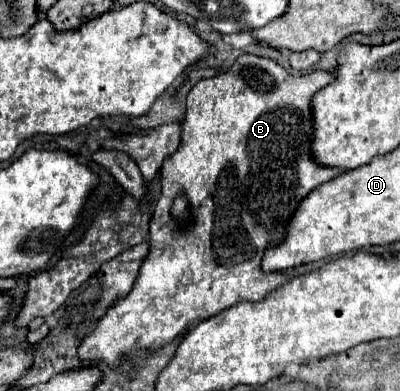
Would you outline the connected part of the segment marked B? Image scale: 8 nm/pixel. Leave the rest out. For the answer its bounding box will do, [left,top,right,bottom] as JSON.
[77,54,343,368]

